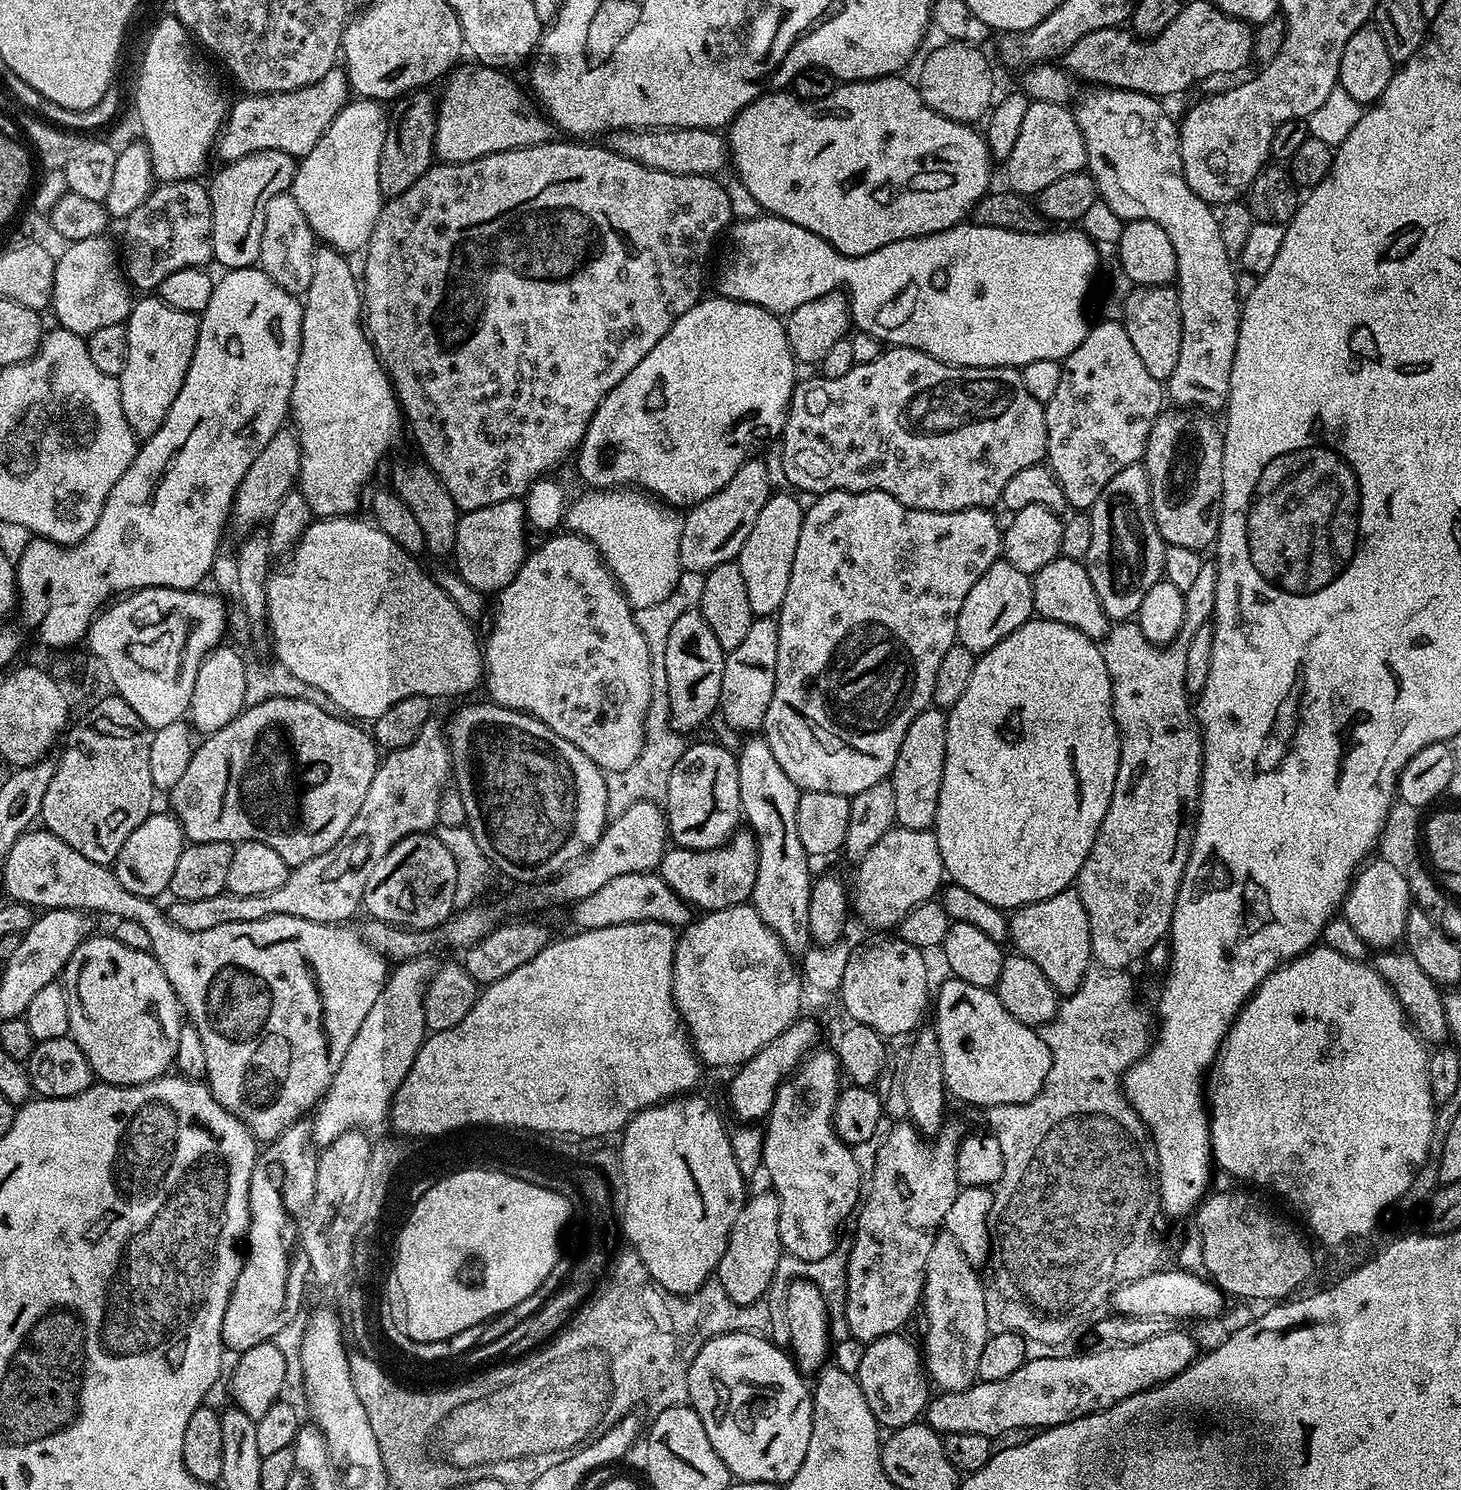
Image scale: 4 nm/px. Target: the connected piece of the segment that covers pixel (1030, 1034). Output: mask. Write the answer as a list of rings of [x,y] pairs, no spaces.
[[[948,978],[937,992],[935,989],[934,1008],[935,1004],[934,1027],[938,1038],[938,1050],[942,1050],[944,1087],[951,1095],[953,1092],[964,1104],[977,1104],[984,1110],[990,1110],[999,1104],[1025,1104],[1040,1093],[1050,1074],[1050,1050],[1043,1035],[1033,1025],[1018,1022],[1018,1018],[1014,1018],[1014,1014],[1010,1014],[1010,1010],[1002,1006],[995,991]]]

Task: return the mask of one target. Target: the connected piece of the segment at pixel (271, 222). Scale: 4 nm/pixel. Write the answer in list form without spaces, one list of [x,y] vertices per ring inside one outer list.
[[[291,191],[279,192],[266,206],[266,222],[262,222],[262,246],[258,267],[267,274],[282,290],[291,296],[299,297],[307,292],[310,278],[314,278],[314,258],[318,241],[312,233],[306,214],[298,207],[298,202]]]

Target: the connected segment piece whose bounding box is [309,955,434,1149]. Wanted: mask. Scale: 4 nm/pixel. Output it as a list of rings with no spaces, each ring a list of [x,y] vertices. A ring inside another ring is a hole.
[[[431,955],[397,963],[388,973],[382,994],[378,994],[370,1014],[366,1014],[350,1050],[338,1068],[326,1093],[310,1119],[309,1139],[322,1149],[342,1134],[364,1130],[387,1121],[398,1086],[405,1080],[418,1050],[426,1039],[424,995],[434,973]]]

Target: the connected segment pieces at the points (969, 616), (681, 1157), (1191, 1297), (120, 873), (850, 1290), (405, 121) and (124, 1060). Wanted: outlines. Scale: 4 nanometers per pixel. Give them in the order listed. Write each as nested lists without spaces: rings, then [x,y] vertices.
[[[1001,558],[992,563],[990,570],[986,570],[986,574],[982,574],[982,578],[974,582],[974,586],[970,586],[970,594],[966,594],[956,619],[956,638],[971,652],[983,654],[998,646],[1002,638],[1014,634],[1014,630],[1033,619],[1033,616],[1030,577]]]
[[[696,1095],[673,1096],[671,1100],[663,1100],[660,1104],[640,1109],[629,1120],[628,1125],[622,1129],[622,1135],[619,1137],[621,1140],[618,1155],[624,1175],[624,1195],[622,1197],[622,1203],[624,1203],[624,1236],[632,1243],[629,1244],[631,1251],[636,1252],[638,1258],[642,1258],[642,1262],[648,1273],[651,1274],[654,1283],[661,1284],[668,1293],[675,1296],[688,1296],[691,1292],[699,1290],[708,1280],[713,1279],[722,1254],[726,1250],[726,1242],[730,1230],[734,1226],[734,1218],[738,1218],[746,1199],[746,1191],[744,1192],[746,1177],[738,1170],[738,1162],[734,1162],[734,1150],[732,1149],[729,1129],[727,1127],[724,1129],[719,1114],[702,1097]]]
[[[1179,1266],[1165,1267],[1159,1272],[1151,1272],[1129,1284],[1118,1286],[1111,1295],[1111,1307],[1120,1311],[1121,1317],[1137,1316],[1168,1320],[1212,1320],[1224,1308],[1225,1293],[1211,1279],[1189,1272]]]
[[[153,811],[133,830],[130,838],[122,842],[122,850],[118,850],[114,871],[118,882],[122,882],[130,894],[160,898],[168,892],[170,878],[174,878],[174,866],[178,866],[178,858],[186,847],[186,837],[175,815],[165,812]]]
[[[948,1122],[929,1142],[916,1131],[915,1124],[903,1123],[894,1125],[888,1137],[880,1140],[874,1174],[867,1181],[866,1195],[854,1216],[856,1233],[852,1236],[852,1249],[848,1252],[848,1269],[842,1272],[847,1335],[859,1340],[861,1345],[900,1332],[915,1312],[917,1315],[924,1294],[926,1258],[930,1258],[930,1246],[936,1241],[950,1206],[954,1206],[956,1193],[961,1189],[956,1181],[956,1151],[962,1132]]]
[[[428,90],[410,92],[391,105],[386,142],[382,142],[382,158],[378,158],[381,197],[391,198],[410,190],[410,186],[414,186],[414,182],[418,182],[418,178],[422,178],[434,163],[438,100],[430,93]]]
[[[93,934],[70,954],[62,983],[70,1006],[70,1038],[86,1054],[97,1081],[145,1084],[173,1067],[182,1009],[151,951],[122,946],[112,934]]]

